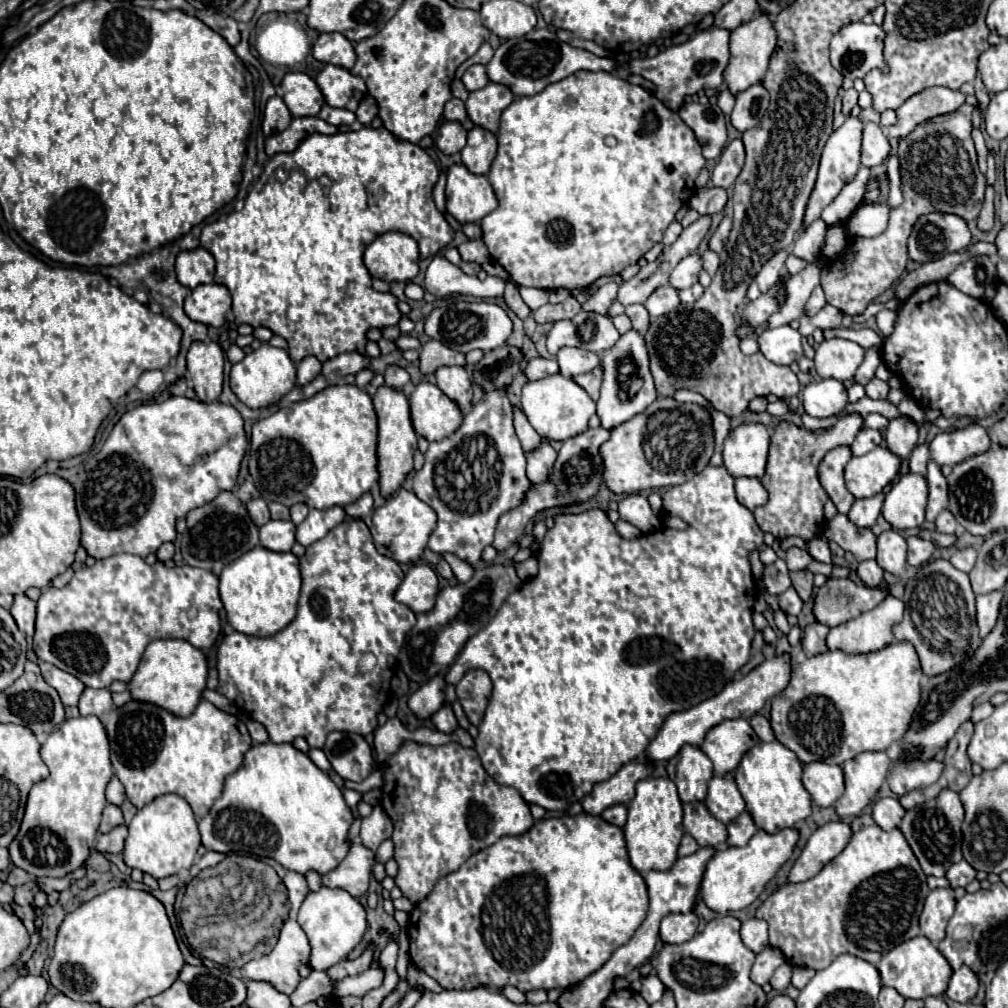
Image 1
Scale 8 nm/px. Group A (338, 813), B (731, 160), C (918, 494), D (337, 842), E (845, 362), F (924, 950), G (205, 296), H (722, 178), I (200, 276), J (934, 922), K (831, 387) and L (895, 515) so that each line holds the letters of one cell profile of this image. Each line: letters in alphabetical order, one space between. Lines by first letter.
A D
B H
C L
E
F
G
I
J
K

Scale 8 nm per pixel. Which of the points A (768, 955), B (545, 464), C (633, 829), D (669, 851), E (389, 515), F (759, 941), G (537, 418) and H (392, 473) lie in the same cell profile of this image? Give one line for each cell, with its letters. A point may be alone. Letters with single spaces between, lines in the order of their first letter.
A
B
C D
E
F
G
H

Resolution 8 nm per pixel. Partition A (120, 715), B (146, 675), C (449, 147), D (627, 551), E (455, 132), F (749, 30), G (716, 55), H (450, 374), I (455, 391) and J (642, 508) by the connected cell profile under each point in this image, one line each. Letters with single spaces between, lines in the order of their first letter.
A
B
C E
D
F
G
H I
J

